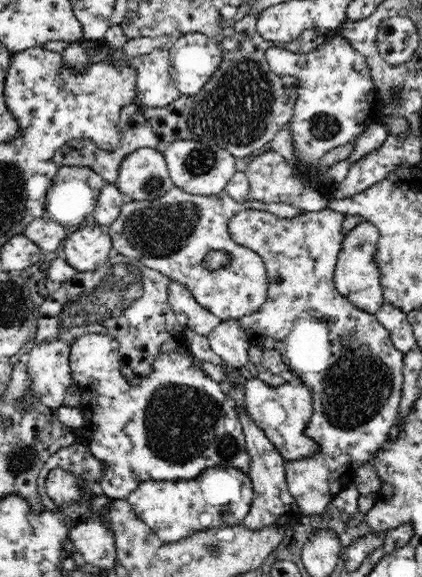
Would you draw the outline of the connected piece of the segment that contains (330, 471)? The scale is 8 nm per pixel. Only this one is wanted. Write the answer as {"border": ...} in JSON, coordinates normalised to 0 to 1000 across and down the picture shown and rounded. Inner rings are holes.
{"border":[[[775,357],[768,364],[720,367],[711,374],[697,378],[659,378],[642,367],[611,366],[611,381],[664,381],[673,380],[673,423],[664,416],[664,406],[630,406],[630,456],[633,482],[637,487],[637,503],[626,522],[626,529],[602,546],[590,546],[566,553],[566,562],[583,572],[600,591],[607,591],[626,605],[654,605],[664,608],[673,631],[687,643],[704,650],[716,664],[739,679],[742,690],[742,716],[727,738],[725,752],[749,764],[751,780],[735,790],[706,794],[675,801],[675,834],[680,835],[687,856],[701,865],[713,894],[744,894],[768,887],[777,872],[829,837],[839,834],[846,820],[846,811],[865,801],[882,799],[882,790],[891,787],[891,780],[910,773],[922,749],[931,747],[931,740],[941,735],[945,724],[945,697],[955,686],[957,667],[957,614],[927,591],[927,581],[919,570],[896,560],[893,548],[872,544],[867,539],[851,537],[839,532],[832,523],[796,504],[791,494],[794,461],[799,458],[801,440],[808,437],[810,419],[822,407],[810,402],[810,385],[818,374],[806,367],[787,364]]]}

